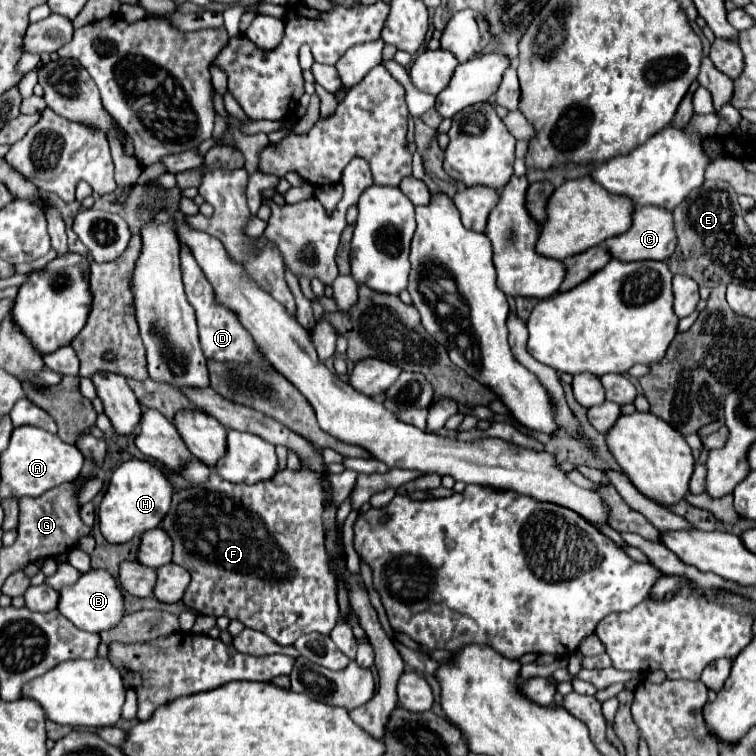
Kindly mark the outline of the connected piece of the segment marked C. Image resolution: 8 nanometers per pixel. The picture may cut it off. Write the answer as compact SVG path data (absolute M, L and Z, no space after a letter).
M636 208L632 212L632 226L610 240L604 242L610 256L622 262L634 260L668 260L676 248L676 236L672 228L672 214L662 212L660 208Z

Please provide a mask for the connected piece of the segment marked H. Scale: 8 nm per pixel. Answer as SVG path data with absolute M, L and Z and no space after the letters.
M138 458L120 464L114 470L110 486L98 508L98 524L102 534L106 536L108 542L122 544L122 542L130 542L134 536L140 536L150 528L160 526L160 522L170 510L172 494L174 488L168 482L168 474L162 466Z

